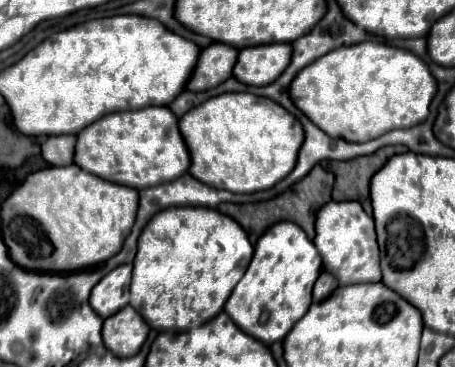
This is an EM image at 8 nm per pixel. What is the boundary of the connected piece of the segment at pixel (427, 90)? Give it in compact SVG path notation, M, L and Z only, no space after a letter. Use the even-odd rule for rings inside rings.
M383 42L341 46L305 66L291 82L293 104L323 132L347 142L367 142L395 128L411 128L429 116L437 82L427 64L409 50Z

